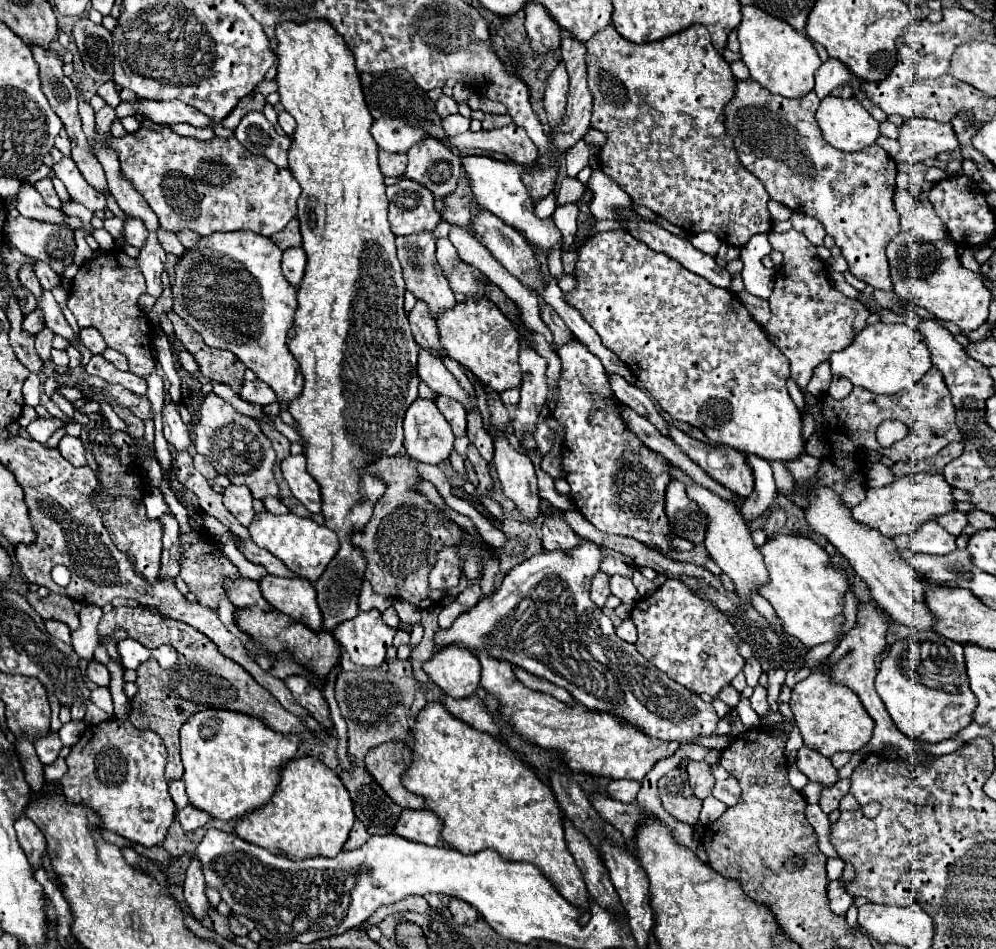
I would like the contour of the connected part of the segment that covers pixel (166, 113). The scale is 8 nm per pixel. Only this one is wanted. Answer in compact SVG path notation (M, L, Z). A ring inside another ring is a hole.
M137 100L137 102L121 102L117 108L117 118L127 116L145 116L157 124L177 124L187 122L191 126L211 126L211 118L205 118L205 114L193 110L191 106L185 106L179 100Z

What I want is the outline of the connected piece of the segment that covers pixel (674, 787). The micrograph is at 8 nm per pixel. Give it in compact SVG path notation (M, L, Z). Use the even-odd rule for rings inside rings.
M673 768L659 780L659 796L665 810L681 822L697 824L701 812L701 800L693 796L693 790L687 782L685 768Z

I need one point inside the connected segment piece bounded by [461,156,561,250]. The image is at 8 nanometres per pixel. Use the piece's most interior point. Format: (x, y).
(496, 185)

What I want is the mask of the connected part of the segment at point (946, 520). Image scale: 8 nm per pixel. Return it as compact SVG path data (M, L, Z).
M953 510L949 514L937 516L937 522L941 526L945 526L945 530L949 530L953 536L959 536L961 530L965 528L965 524L967 524L967 514L965 512L959 512L959 510Z

